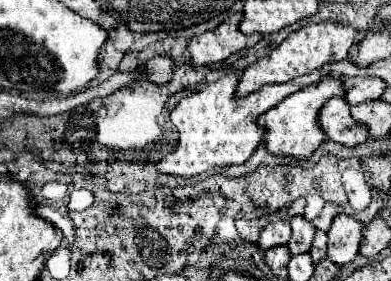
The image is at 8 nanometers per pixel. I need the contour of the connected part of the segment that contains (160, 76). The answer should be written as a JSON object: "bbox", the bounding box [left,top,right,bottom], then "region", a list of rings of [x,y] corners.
{"bbox":[141,55,175,85],"region":[[[157,55],[157,57],[149,59],[141,69],[151,83],[165,85],[165,83],[171,81],[173,67],[175,67],[175,61],[169,55]]]}

